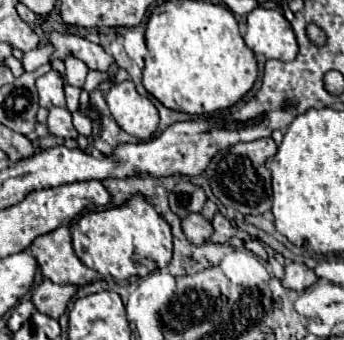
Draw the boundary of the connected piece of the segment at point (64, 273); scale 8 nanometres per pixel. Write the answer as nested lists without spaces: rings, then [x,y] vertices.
[[[61,224],[49,234],[35,238],[29,246],[43,278],[55,284],[77,284],[85,286],[95,280],[95,272],[87,268],[73,252],[69,224]]]

